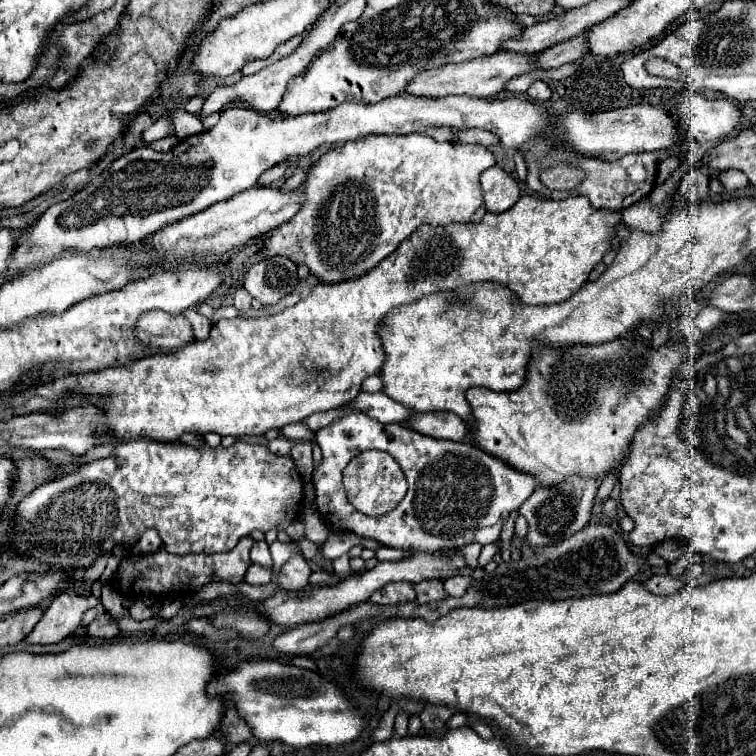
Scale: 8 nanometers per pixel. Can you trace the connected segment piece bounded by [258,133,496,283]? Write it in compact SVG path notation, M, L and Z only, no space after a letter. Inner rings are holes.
M410 133L410 135L368 135L364 139L356 139L356 141L348 141L340 147L330 149L328 153L324 153L320 157L318 163L314 163L308 173L304 183L298 187L298 191L304 195L304 203L300 205L300 211L286 223L282 223L280 227L260 235L260 241L264 243L264 247L258 251L264 257L274 257L274 255L282 255L288 257L290 261L294 261L296 265L306 265L310 269L310 275L314 275L316 279L320 279L320 283L340 283L346 279L356 279L364 273L368 273L370 269L374 269L382 259L386 259L392 251L396 251L396 247L410 237L412 231L416 231L420 225L448 225L448 223L470 223L472 215L476 213L476 209L484 203L482 199L482 189L480 189L480 175L482 171L486 171L488 167L492 167L496 163L492 151L488 151L482 145L460 145L460 143L438 143L432 137L424 135L424 133Z

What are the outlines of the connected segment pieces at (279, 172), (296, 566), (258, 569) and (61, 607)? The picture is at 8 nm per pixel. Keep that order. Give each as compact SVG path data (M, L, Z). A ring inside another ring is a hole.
M284 161L284 163L278 163L276 167L270 167L270 169L260 177L260 183L262 183L262 185L268 185L270 181L278 181L278 179L282 179L286 167L288 167L286 161Z
M298 553L280 567L276 585L282 589L302 589L308 585L308 577L310 577L310 567Z
M250 563L246 575L244 575L244 581L250 583L250 585L268 585L274 577L274 569L270 567L262 567L258 563Z
M74 589L58 593L48 609L44 611L44 617L38 621L34 631L28 635L26 643L60 643L64 637L74 633L74 629L80 625L82 615L96 607L100 603L98 597L80 597L74 593Z

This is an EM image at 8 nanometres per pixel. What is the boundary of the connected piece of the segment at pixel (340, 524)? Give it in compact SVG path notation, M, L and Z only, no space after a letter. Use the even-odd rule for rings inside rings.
M350 411L336 423L320 429L316 433L316 443L322 449L322 463L312 475L318 511L332 529L352 531L394 549L438 551L464 547L468 543L492 543L500 537L510 513L518 511L536 489L536 479L532 479L532 475L522 475L476 445L434 439L396 423L384 425L362 415L362 411ZM366 449L380 449L392 455L408 481L406 497L386 517L368 517L356 511L346 499L342 471L352 457Z

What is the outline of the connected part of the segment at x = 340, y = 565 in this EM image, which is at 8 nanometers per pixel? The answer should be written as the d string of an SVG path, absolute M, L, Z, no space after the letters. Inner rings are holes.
M342 555L342 557L338 557L336 561L332 561L332 567L334 567L334 573L336 575L340 575L340 577L348 577L348 575L352 575L354 571L350 569L350 565L348 565L348 555Z

